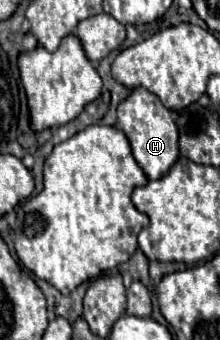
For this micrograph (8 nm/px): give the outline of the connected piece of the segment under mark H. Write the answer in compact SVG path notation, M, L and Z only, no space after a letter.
M144 87L132 89L132 93L118 105L118 127L124 131L132 145L132 155L144 169L148 179L160 179L178 159L178 129L170 117L170 111L162 101Z

